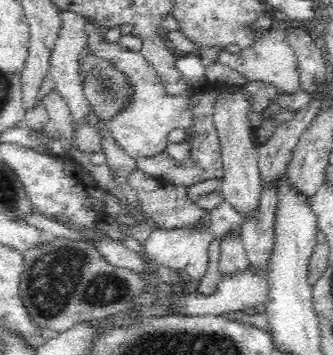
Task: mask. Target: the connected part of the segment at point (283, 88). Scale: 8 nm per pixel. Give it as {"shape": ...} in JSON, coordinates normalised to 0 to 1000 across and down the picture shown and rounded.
{"shape":[[[841,85],[784,87],[763,121],[748,135],[724,138],[715,155],[697,155],[679,138],[661,138],[655,177],[733,211],[742,231],[781,228],[781,234],[820,239],[841,265],[877,268],[907,254],[889,155],[850,101],[850,87]]]}

